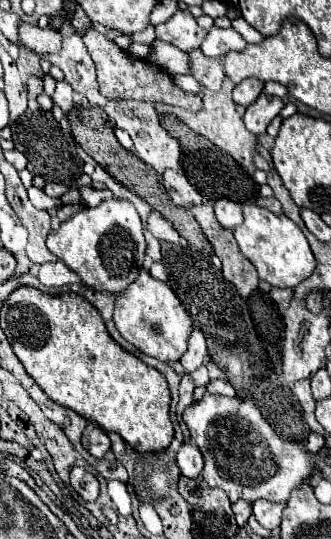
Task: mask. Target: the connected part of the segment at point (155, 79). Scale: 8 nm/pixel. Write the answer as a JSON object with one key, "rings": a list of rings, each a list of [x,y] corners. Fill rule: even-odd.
{"rings":[[[89,28],[83,36],[85,46],[97,66],[97,80],[99,80],[99,92],[109,98],[109,96],[147,96],[147,98],[135,98],[143,102],[163,102],[171,106],[181,106],[187,110],[199,110],[201,102],[199,96],[195,94],[185,94],[181,88],[177,88],[171,80],[171,76],[161,70],[159,66],[149,64],[147,60],[133,60],[129,58],[115,42],[107,40],[101,32],[95,28]]]}

